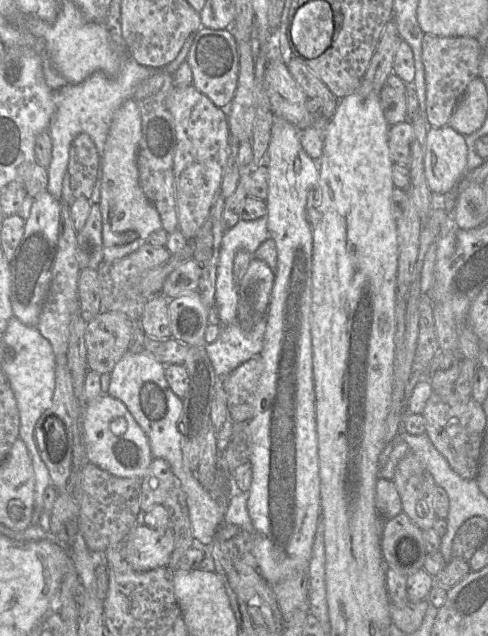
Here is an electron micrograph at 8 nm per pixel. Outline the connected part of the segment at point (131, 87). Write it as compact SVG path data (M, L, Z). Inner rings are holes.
M198 31L192 32L184 42L177 57L162 69L151 69L138 64L133 58L128 57L122 61L118 74L113 78L106 77L101 72L95 72L78 84L66 84L62 88L52 90L55 102L55 113L47 129L51 138L52 158L47 168L47 191L57 200L62 196L63 177L68 168L69 152L72 141L79 134L87 134L95 144L99 165L93 191L89 198L91 205L100 200L100 186L103 172L104 146L111 126L111 122L121 105L133 98L136 87L156 70L164 70L173 75L179 66L186 60L191 44Z

